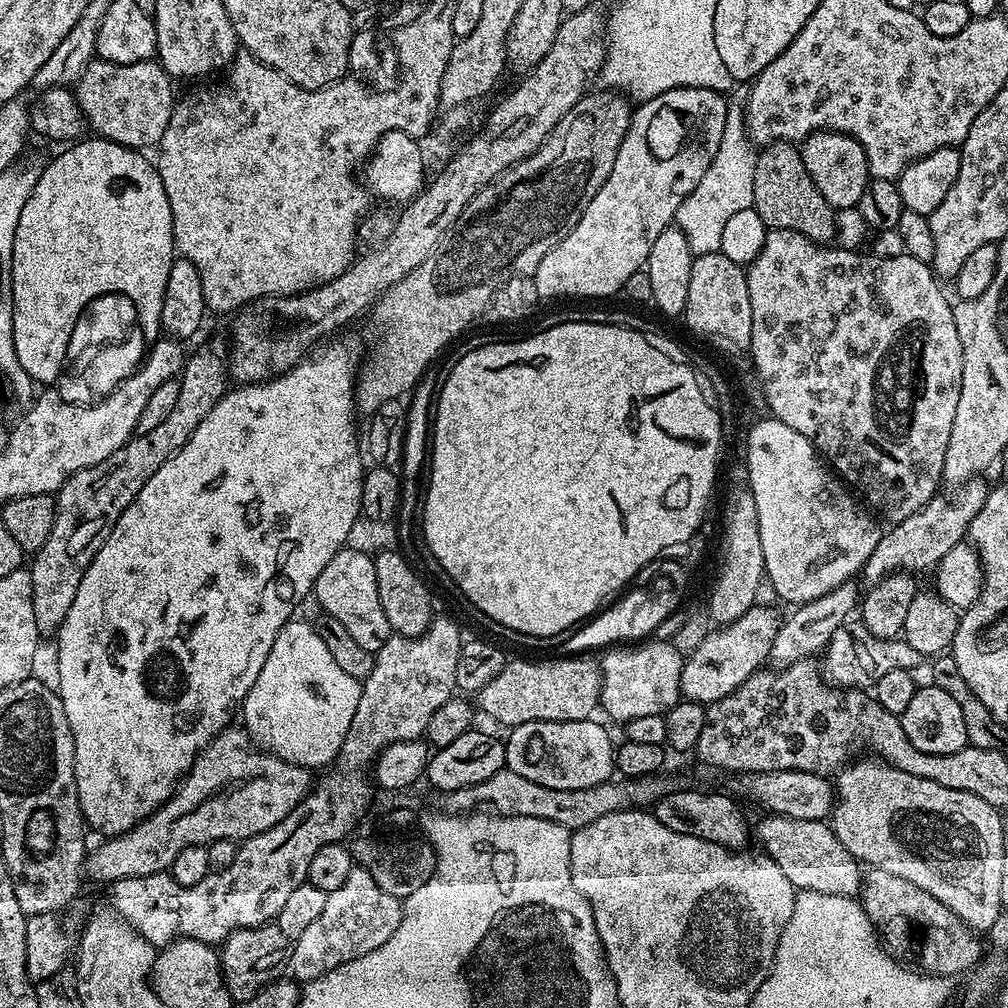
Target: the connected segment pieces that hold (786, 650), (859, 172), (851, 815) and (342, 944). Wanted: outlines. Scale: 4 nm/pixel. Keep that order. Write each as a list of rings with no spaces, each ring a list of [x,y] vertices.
[[[849,582],[830,590],[830,594],[822,594],[822,598],[814,598],[814,602],[793,607],[788,617],[784,616],[782,623],[777,630],[777,636],[773,640],[772,649],[768,654],[768,660],[771,661],[777,669],[788,668],[794,662],[806,660],[823,653],[827,648],[834,630],[838,626],[849,623],[848,616],[857,611],[858,592],[856,596],[855,583]]]
[[[827,130],[812,132],[799,145],[799,150],[802,166],[806,166],[806,174],[814,178],[814,186],[822,190],[822,198],[826,198],[826,202],[830,202],[832,208],[839,210],[859,205],[862,190],[866,190],[870,173],[866,150],[860,147],[855,136]]]
[[[879,758],[853,759],[834,776],[834,803],[830,823],[838,842],[850,850],[861,865],[898,874],[906,882],[914,882],[918,890],[934,894],[942,906],[950,906],[962,922],[974,929],[987,930],[1002,915],[1002,816],[990,802],[982,802],[966,790],[950,790],[938,786],[930,778],[906,774]]]
[[[353,866],[346,882],[328,893],[321,916],[291,945],[291,975],[300,982],[318,980],[330,970],[354,962],[354,958],[362,958],[370,950],[378,950],[398,930],[398,922],[403,917],[401,897],[386,894],[364,868]]]

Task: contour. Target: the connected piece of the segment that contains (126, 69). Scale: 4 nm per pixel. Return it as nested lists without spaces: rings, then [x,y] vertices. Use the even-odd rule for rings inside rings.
[[[93,59],[74,85],[74,95],[84,111],[87,127],[92,128],[97,137],[113,140],[127,148],[148,150],[148,147],[159,145],[166,126],[170,126],[170,114],[174,103],[172,96],[173,77],[165,72],[164,67],[155,59],[134,62],[133,64],[115,64],[109,60]]]

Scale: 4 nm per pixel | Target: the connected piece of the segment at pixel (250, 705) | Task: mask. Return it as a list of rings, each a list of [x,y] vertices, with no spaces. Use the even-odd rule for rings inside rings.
[[[301,618],[289,620],[274,638],[270,654],[258,674],[258,682],[250,686],[242,705],[243,727],[263,751],[316,770],[319,764],[335,761],[344,745],[350,718],[358,706],[361,681],[350,678],[342,666],[334,662],[334,654],[326,650],[326,642],[318,638],[315,627]]]

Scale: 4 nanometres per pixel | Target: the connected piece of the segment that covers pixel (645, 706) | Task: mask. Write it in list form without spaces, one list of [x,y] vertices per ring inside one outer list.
[[[648,638],[643,642],[633,643],[631,646],[612,646],[599,657],[600,677],[600,708],[612,720],[627,722],[634,718],[644,718],[646,714],[663,716],[682,699],[680,694],[680,665],[681,653],[667,639],[656,640]]]

